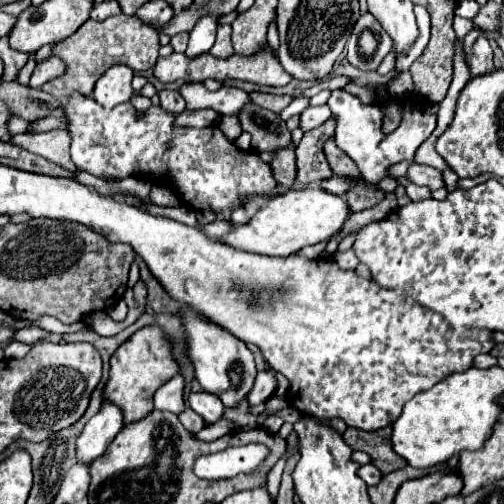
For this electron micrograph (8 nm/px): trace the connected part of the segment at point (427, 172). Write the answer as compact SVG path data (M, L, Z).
M410 164L408 168L408 180L420 186L428 186L430 190L438 190L444 186L442 174L430 166L422 166L422 164Z

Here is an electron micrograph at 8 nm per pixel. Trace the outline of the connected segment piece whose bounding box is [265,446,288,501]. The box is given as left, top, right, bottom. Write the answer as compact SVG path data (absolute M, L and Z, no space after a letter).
M288 446L282 458L277 462L276 466L274 466L274 468L268 474L265 487L267 488L268 492L270 492L272 498L274 498L274 501L276 500L276 496L278 494L281 477L287 458L288 458Z

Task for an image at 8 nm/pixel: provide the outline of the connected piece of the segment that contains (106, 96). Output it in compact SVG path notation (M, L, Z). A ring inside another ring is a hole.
M110 66L96 82L94 98L104 108L114 108L120 102L128 102L134 94L130 82L134 72L128 70L128 66Z

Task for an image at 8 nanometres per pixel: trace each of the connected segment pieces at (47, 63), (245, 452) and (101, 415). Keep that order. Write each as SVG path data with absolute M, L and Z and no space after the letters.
M50 56L50 58L42 60L42 62L38 62L34 72L32 72L32 76L30 76L30 86L32 88L40 88L44 82L64 74L64 68L66 66L64 66L64 62L60 62L58 56Z
M250 444L250 448L226 448L216 454L208 454L196 460L194 474L206 480L232 478L240 472L252 472L268 454L262 444Z
M104 402L100 412L92 420L88 420L82 434L78 436L78 442L76 442L78 462L92 464L98 456L102 456L108 444L122 430L122 426L124 422L122 422L120 408Z

